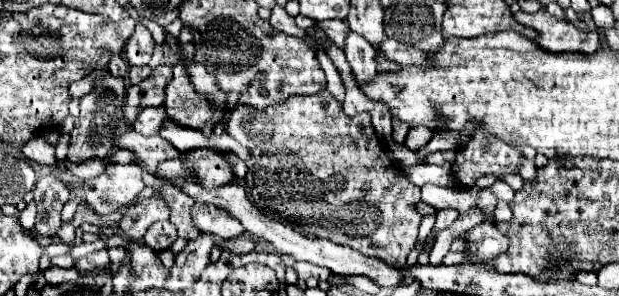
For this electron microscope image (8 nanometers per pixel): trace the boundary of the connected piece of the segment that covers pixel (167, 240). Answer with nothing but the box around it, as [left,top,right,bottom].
[143,221,177,251]

